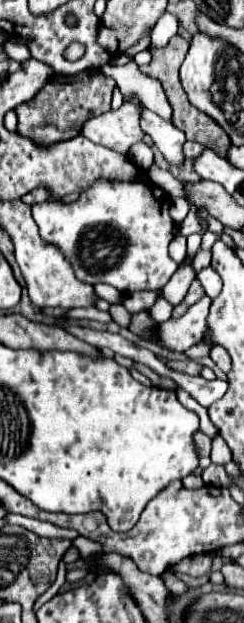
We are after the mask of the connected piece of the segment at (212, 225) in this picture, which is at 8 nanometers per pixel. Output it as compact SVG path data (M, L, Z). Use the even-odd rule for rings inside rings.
M199 209L199 217L207 223L207 229L209 231L213 231L213 233L217 233L217 235L223 235L223 225L221 225L221 221L217 221L215 217L209 217L209 213L205 213L205 209Z

